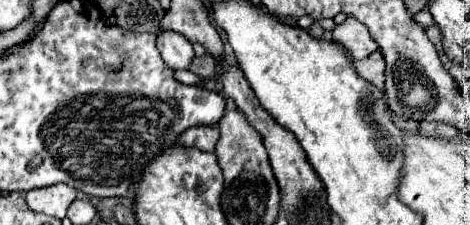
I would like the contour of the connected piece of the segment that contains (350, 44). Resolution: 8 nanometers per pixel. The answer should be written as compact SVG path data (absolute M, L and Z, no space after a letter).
M347 17L341 25L333 29L333 39L341 47L345 47L345 51L353 59L365 59L377 49L377 43L371 39L369 29L359 19L353 17Z

